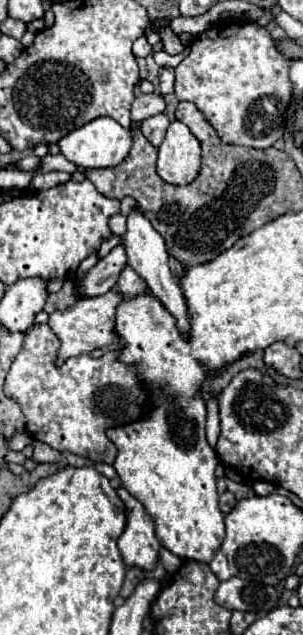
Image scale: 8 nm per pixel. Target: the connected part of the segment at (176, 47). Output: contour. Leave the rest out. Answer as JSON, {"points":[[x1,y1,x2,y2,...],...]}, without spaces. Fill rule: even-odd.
{"points":[[163,28,163,30,159,32,159,36,161,36,161,40,163,40,163,50,165,50,167,54,175,56,175,54,181,54,181,52,183,52,183,44,179,42,177,34,173,34,169,28]]}

